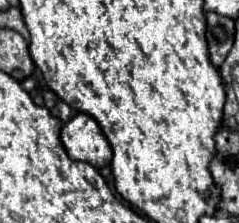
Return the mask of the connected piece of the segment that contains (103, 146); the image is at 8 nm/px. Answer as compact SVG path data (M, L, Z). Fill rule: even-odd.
M77 113L63 125L61 141L71 159L91 163L97 169L105 167L113 157L111 145L105 139L99 123L85 113Z

